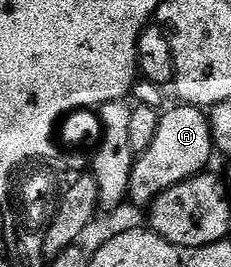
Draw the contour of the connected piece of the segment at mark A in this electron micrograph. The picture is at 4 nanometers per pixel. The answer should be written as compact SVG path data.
M175 104L172 110L163 110L159 115L157 136L147 151L135 159L133 176L129 180L130 201L143 208L150 207L161 192L181 184L194 174L208 169L213 155L210 117L200 107Z

